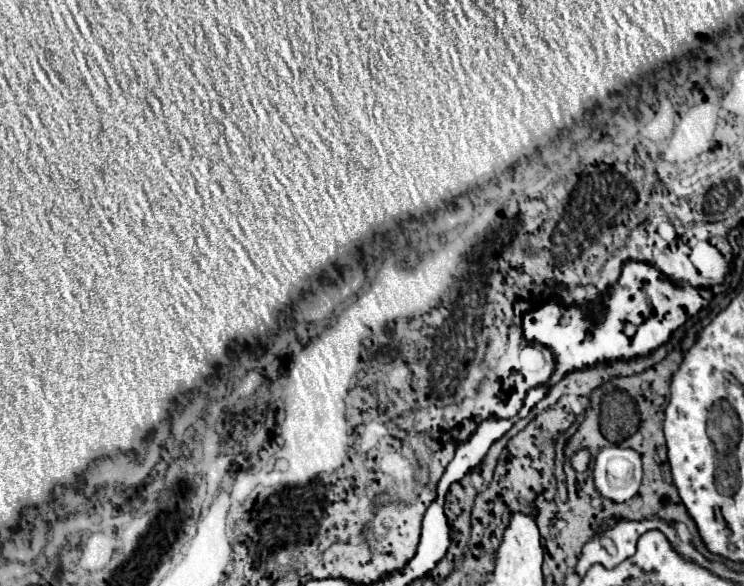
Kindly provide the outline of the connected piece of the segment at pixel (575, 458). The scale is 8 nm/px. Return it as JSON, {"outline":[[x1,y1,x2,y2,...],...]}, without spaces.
{"outline":[[582,447,582,449,578,449,574,455,572,455,572,459,570,459,570,465,576,469,576,471,586,471,588,469,588,465,590,465,590,451,586,449,586,447]]}

